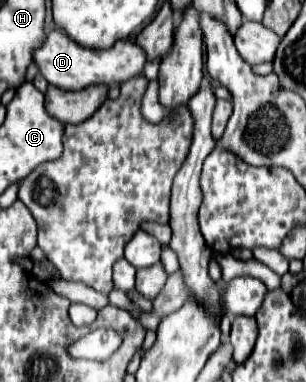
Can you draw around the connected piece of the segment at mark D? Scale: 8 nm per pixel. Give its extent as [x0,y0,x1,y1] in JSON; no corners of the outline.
[33,30,145,90]

